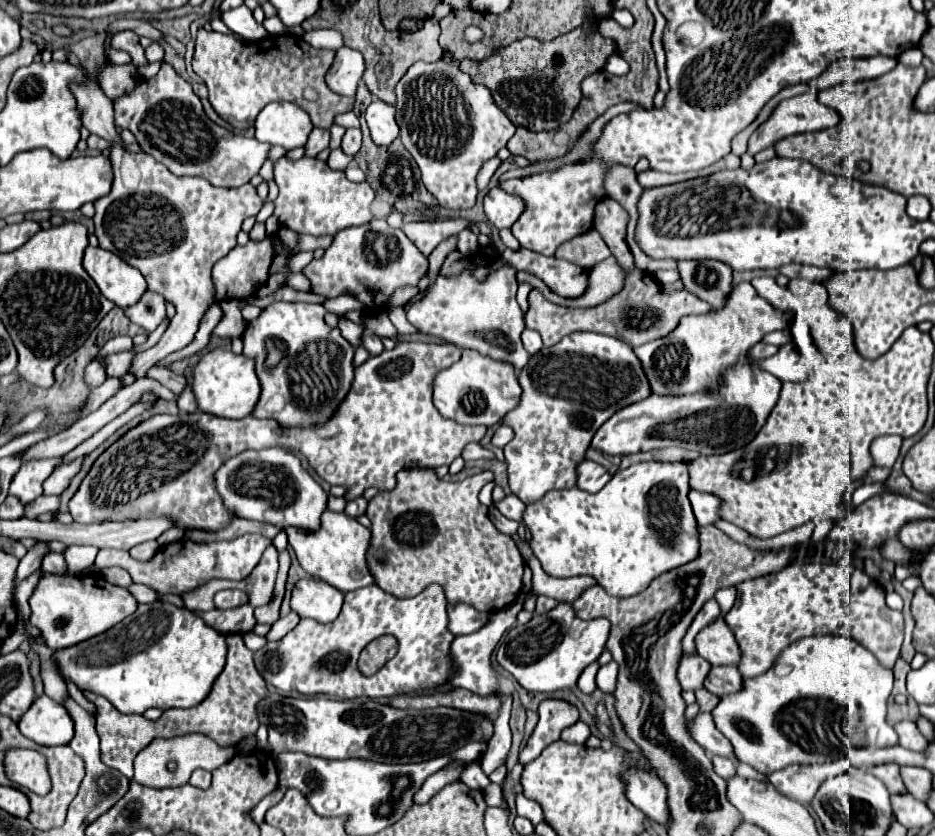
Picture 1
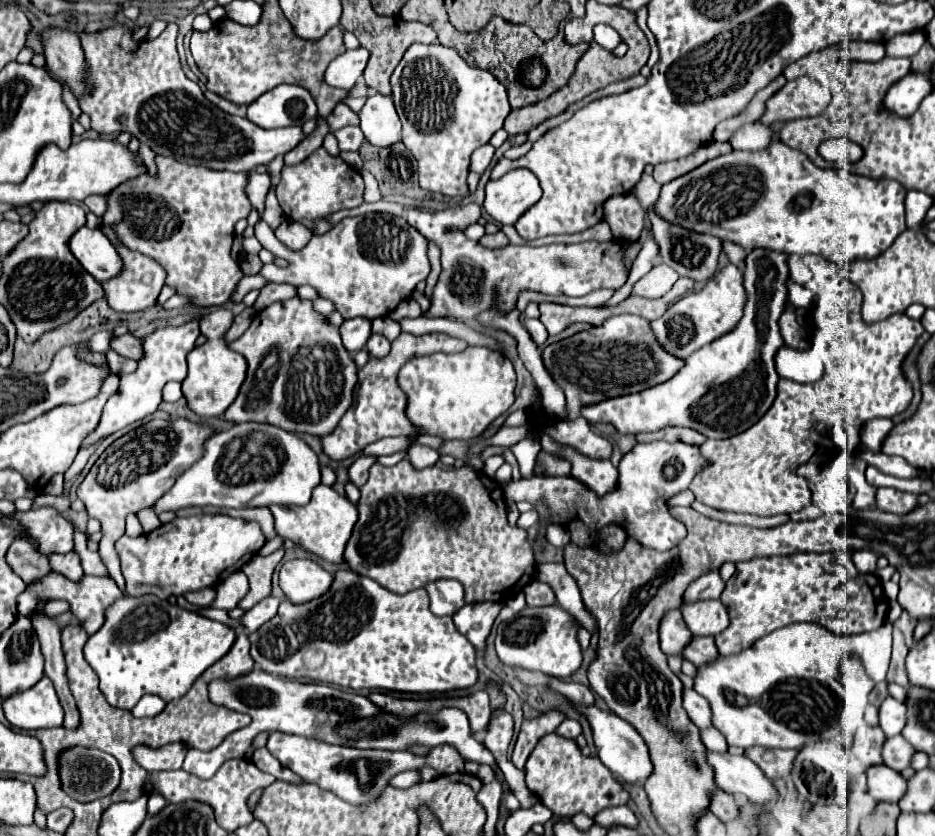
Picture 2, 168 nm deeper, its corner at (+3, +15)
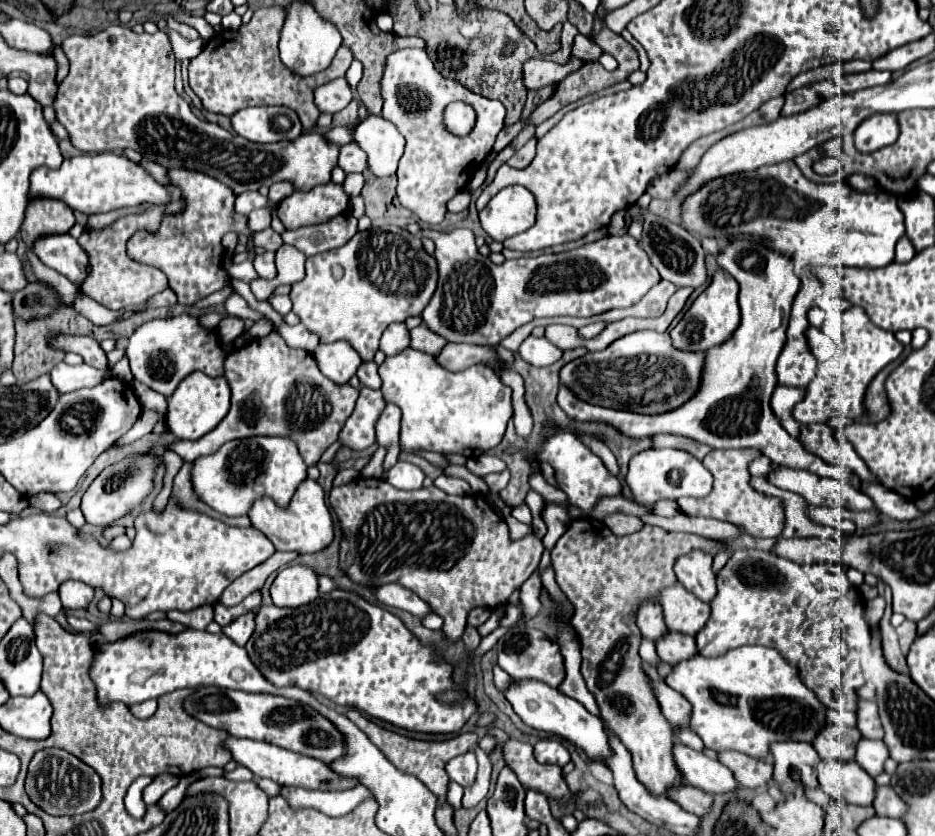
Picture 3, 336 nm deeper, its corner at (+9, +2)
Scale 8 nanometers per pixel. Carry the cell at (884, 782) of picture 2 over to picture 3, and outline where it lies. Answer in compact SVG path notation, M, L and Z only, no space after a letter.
M819 761L815 777L825 793L841 795L855 805L871 805L875 799L875 781L853 761Z

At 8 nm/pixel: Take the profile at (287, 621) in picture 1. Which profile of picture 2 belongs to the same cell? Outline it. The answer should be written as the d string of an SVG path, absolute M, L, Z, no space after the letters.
M269 596L267 600L261 600L257 606L253 606L249 612L245 612L245 616L241 618L243 626L245 626L245 632L251 634L255 632L259 626L263 626L265 622L269 622L275 614L277 614L277 608L279 608L279 598L273 598Z

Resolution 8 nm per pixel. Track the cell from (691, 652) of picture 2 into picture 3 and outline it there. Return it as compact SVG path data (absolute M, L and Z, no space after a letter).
M667 631L659 641L655 641L655 651L661 661L675 665L679 661L685 661L697 653L697 645L693 637L687 637L685 633L671 633Z

